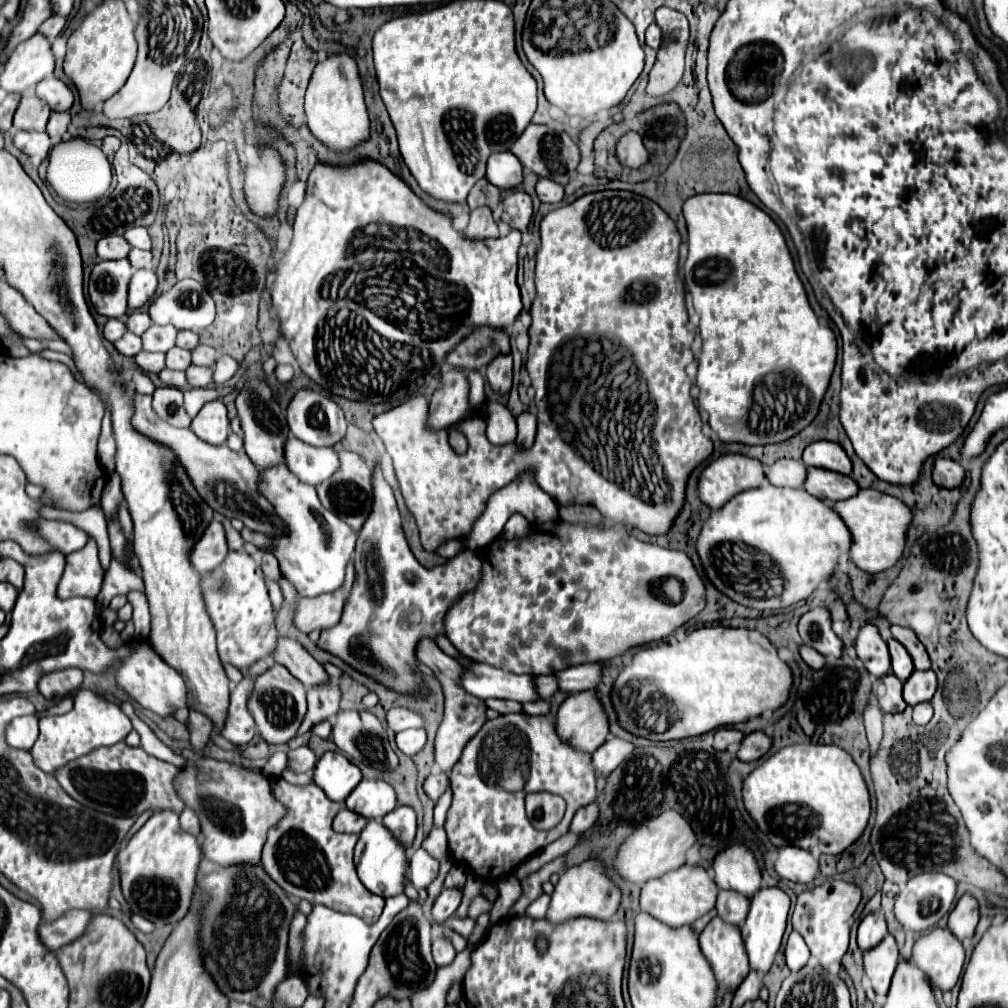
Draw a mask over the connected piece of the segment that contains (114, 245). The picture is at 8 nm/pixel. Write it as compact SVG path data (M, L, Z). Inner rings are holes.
M108 236L96 244L96 254L100 260L120 260L130 252L128 242L122 236Z

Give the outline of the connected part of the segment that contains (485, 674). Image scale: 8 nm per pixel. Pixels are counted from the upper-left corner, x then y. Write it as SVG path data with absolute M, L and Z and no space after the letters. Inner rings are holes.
M470 664L464 672L464 688L466 692L478 698L504 698L516 702L536 702L540 700L534 678L530 674L512 674L508 670L494 668L490 664Z

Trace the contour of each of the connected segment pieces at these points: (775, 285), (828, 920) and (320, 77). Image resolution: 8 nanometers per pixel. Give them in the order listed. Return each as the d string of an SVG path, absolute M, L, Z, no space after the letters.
M700 194L700 196L692 196L684 202L684 218L688 224L688 248L690 248L688 260L684 264L684 282L690 288L696 312L700 312L700 336L702 336L704 344L702 344L702 356L700 356L696 384L700 388L700 404L710 416L708 424L712 426L712 430L718 432L722 442L740 442L740 444L750 444L750 446L784 442L784 440L796 436L800 430L804 430L820 410L820 402L828 390L828 382L830 382L830 376L832 376L834 364L836 364L836 352L838 352L836 336L828 326L820 326L814 310L808 304L804 286L796 274L794 260L788 252L786 240L784 240L780 228L776 226L776 222L766 212L762 212L752 202L748 202L740 196L734 196L734 194Z
M844 880L824 882L812 890L804 890L798 894L796 908L792 914L792 926L796 932L800 932L806 938L806 944L808 944L812 956L816 956L820 960L822 968L826 968L826 970L830 966L840 968L840 960L848 950L852 916L858 908L860 900L862 900L860 886L852 884L852 882L844 882Z
M332 54L314 66L306 90L306 124L320 142L336 152L350 150L368 140L370 120L362 96L362 78L356 60L350 54Z

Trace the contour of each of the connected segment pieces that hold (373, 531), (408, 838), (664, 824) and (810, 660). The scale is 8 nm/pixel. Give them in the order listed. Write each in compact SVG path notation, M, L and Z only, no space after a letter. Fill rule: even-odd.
M380 464L372 470L372 490L374 490L374 502L372 502L372 514L368 514L364 526L358 532L356 550L354 550L354 568L356 568L356 580L350 590L348 602L344 604L342 616L338 626L332 626L332 630L324 630L316 642L318 648L338 656L354 670L374 678L382 686L388 686L388 690L396 690L398 694L420 694L428 696L428 690L420 690L420 674L418 674L418 662L416 662L416 642L420 638L432 638L444 636L444 618L452 604L456 604L460 598L460 592L466 594L466 590L474 590L476 582L480 582L480 558L474 550L464 550L456 558L448 560L444 566L436 566L432 570L424 568L414 554L408 548L408 542L402 534L402 520L400 512L396 508L396 500L392 494L390 484L384 480Z
M396 806L396 810L384 816L382 824L394 834L394 838L398 838L398 842L412 846L416 834L416 814L410 806Z
M666 810L626 838L626 842L618 852L614 868L622 874L622 878L636 884L644 884L652 878L660 878L666 872L672 872L682 864L686 864L686 852L694 844L696 844L696 834L692 834L690 822L684 820L676 810Z
M802 646L802 648L800 648L800 654L802 654L804 662L806 662L810 668L820 670L820 668L826 666L826 658L824 658L818 650L812 650L810 646Z

